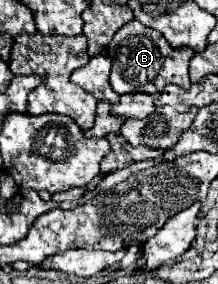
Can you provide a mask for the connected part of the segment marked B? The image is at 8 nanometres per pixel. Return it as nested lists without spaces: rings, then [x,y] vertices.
[[[139,21],[127,23],[121,27],[115,35],[113,41],[107,47],[107,55],[113,61],[111,69],[111,87],[123,95],[123,93],[149,93],[157,97],[165,85],[173,83],[179,87],[189,87],[189,59],[193,57],[191,47],[181,47],[173,49],[167,39],[157,33],[155,29],[149,29],[141,25]]]

